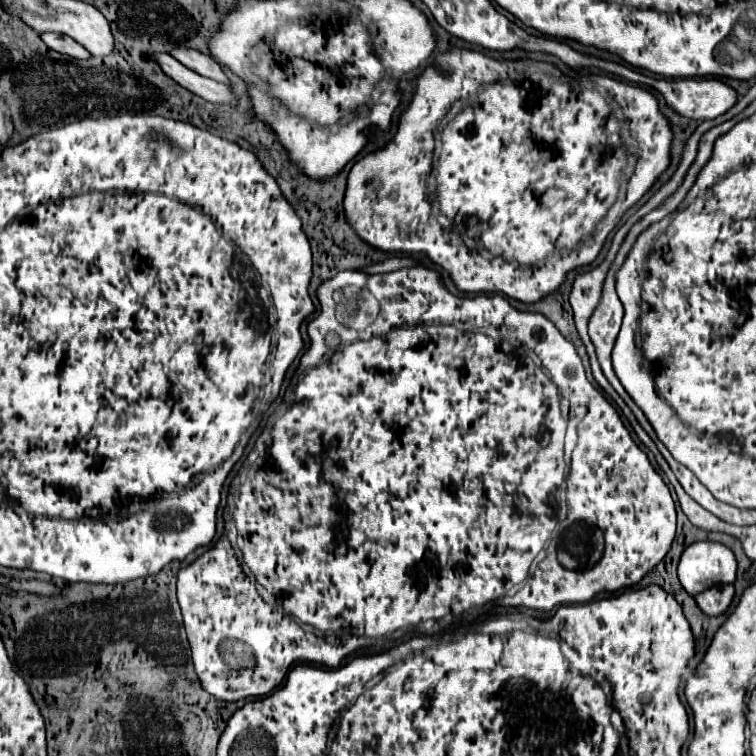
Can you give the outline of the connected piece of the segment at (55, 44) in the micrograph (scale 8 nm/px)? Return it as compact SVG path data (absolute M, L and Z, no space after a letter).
M40 33L40 39L54 51L60 51L64 55L70 55L70 57L76 57L76 59L88 59L90 53L80 45L76 43L74 39L70 39L68 35L62 35L62 33Z

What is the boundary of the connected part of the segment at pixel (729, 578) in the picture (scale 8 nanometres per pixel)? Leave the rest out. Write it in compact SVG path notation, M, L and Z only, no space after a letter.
M696 541L688 545L680 557L678 579L690 595L708 589L710 585L734 583L736 557L722 543Z

